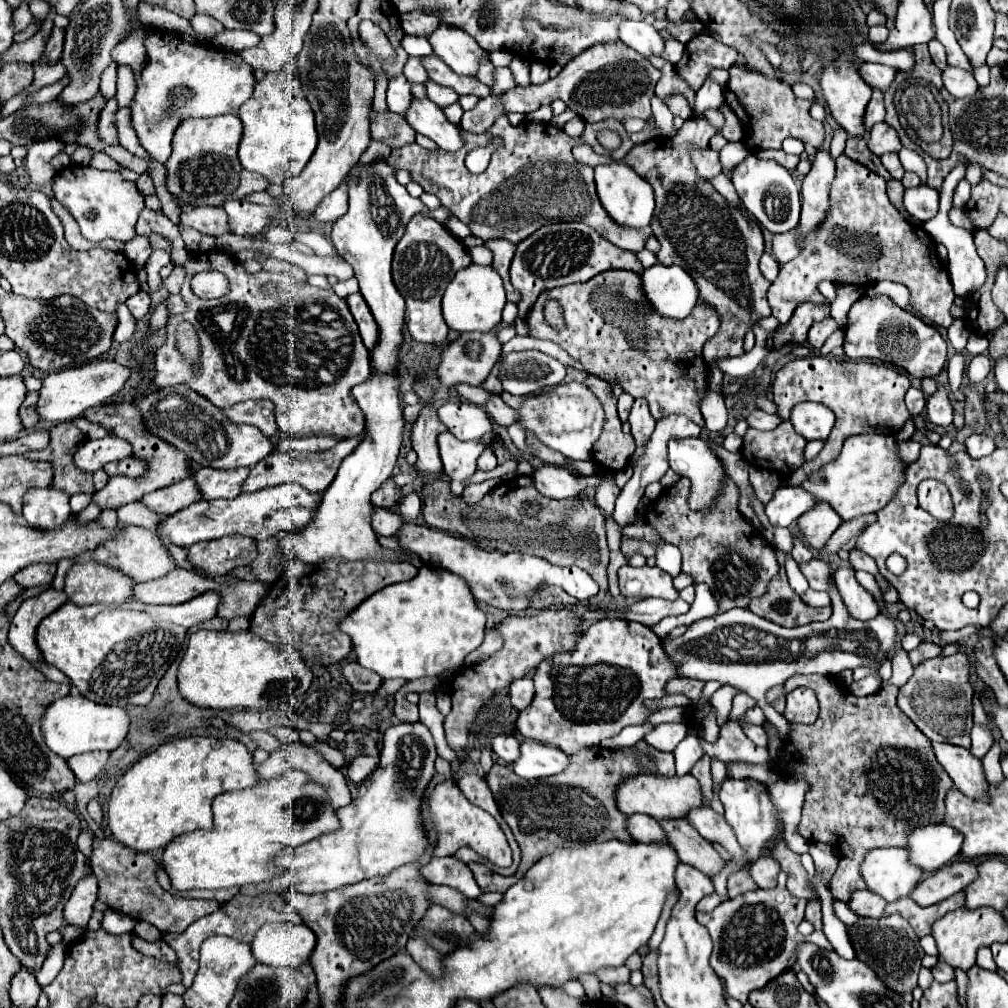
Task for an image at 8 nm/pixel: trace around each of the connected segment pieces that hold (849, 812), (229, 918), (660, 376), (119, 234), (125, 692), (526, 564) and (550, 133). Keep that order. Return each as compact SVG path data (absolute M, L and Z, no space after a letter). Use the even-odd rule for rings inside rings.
M795 675L785 683L787 691L811 687L821 703L821 713L813 725L791 725L791 733L781 748L777 768L781 773L809 781L811 789L805 795L803 817L797 827L799 835L811 841L823 841L837 849L839 867L831 877L831 893L837 899L849 899L855 889L865 889L859 865L865 853L873 847L903 847L911 829L943 821L945 795L953 785L951 777L931 753L929 739L911 725L911 719L897 707L899 687L885 685L879 693L856 697L843 691L839 683L823 675Z
M271 893L271 895L263 895L263 897L243 897L243 895L235 895L233 899L221 903L219 911L207 915L207 917L201 917L199 921L191 923L187 927L185 933L181 935L163 935L163 939L167 941L167 945L177 953L177 959L179 959L179 967L181 967L181 973L183 973L183 985L189 987L193 983L193 977L197 973L197 955L199 955L199 947L205 939L213 937L213 935L227 935L227 937L233 937L233 939L239 939L239 941L245 941L245 943L251 943L257 929L265 923L271 923L271 921L287 921L287 923L295 923L299 925L303 919L299 917L299 913L293 909L293 905L283 899L281 895L277 893Z
M625 269L603 271L587 283L563 285L549 289L547 294L541 293L527 315L527 325L531 337L557 343L573 359L581 361L587 373L601 379L617 379L625 393L645 397L657 421L669 415L685 415L699 427L705 427L699 401L707 389L709 369L701 349L719 329L719 315L713 307L699 303L695 305L695 317L667 319L655 315L641 297L641 279L637 273ZM547 299L559 301L565 319L563 329L547 325L543 317Z
M71 165L59 171L52 180L55 199L75 217L81 227L81 233L89 241L101 239L117 239L117 241L131 241L137 237L135 223L139 213L143 211L143 195L139 193L133 181L125 181L119 173L113 171L99 171L93 167Z
M207 591L199 597L193 597L187 603L179 605L145 605L139 603L139 609L131 609L129 605L121 607L107 607L107 605L89 605L79 607L71 601L63 603L57 611L47 615L39 627L37 627L37 645L41 649L41 655L47 663L55 665L59 671L63 671L71 683L85 695L87 699L103 705L147 705L153 697L153 691L167 671L167 667L173 663L177 653L181 651L181 645L185 641L185 635L189 627L199 625L203 621L209 621L217 617L217 609L221 605L221 593Z
M403 523L399 527L399 531L395 533L395 537L403 549L419 555L425 565L441 567L441 569L447 569L447 571L463 577L477 601L483 601L483 603L493 605L503 611L527 609L533 593L537 593L545 585L563 587L569 595L573 595L579 601L585 601L599 591L599 587L591 579L591 575L575 565L573 567L555 567L555 565L543 561L541 557L485 551L485 549L471 545L471 541L467 541L467 539L453 537L453 535L433 529L433 527Z
M499 117L493 129L485 135L471 135L463 129L461 133L465 145L455 153L447 153L443 149L429 151L411 143L391 151L389 163L397 169L407 169L413 181L417 181L427 193L437 195L457 219L469 225L475 237L481 237L483 241L507 239L511 243L519 243L543 225L583 221L621 249L633 253L643 249L651 229L623 227L609 217L597 197L593 169L573 157L571 147L577 139L567 137L561 127L537 121L523 121L513 127L507 117ZM493 137L501 137L503 147L493 151L489 167L481 175L469 173L463 163L465 155L475 147L487 147Z

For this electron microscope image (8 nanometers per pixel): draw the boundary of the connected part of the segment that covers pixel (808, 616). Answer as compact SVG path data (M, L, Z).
M777 551L779 561L779 573L771 579L769 589L763 597L753 599L749 609L773 623L779 623L783 627L801 627L805 623L813 621L825 621L831 615L831 607L813 609L801 601L801 597L789 587L787 575L785 575L785 553Z

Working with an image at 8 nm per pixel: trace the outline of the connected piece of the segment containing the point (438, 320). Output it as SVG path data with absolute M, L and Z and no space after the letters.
M417 213L393 253L393 281L405 299L405 325L415 341L439 343L449 335L449 327L441 315L441 297L447 283L459 269L471 263L467 247L441 223Z

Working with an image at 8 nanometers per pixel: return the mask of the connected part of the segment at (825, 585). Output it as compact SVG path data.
M811 559L809 563L801 565L801 571L803 571L805 579L809 581L811 589L815 589L815 591L829 591L831 589L833 569L829 563L825 563L821 559Z

